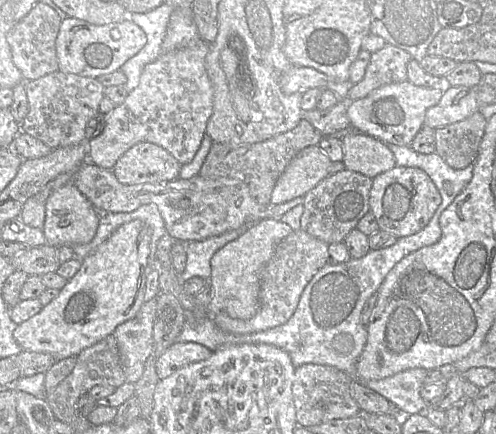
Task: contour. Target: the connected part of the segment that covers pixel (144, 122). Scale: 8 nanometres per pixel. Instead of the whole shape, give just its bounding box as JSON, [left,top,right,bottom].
[88,40,213,169]

